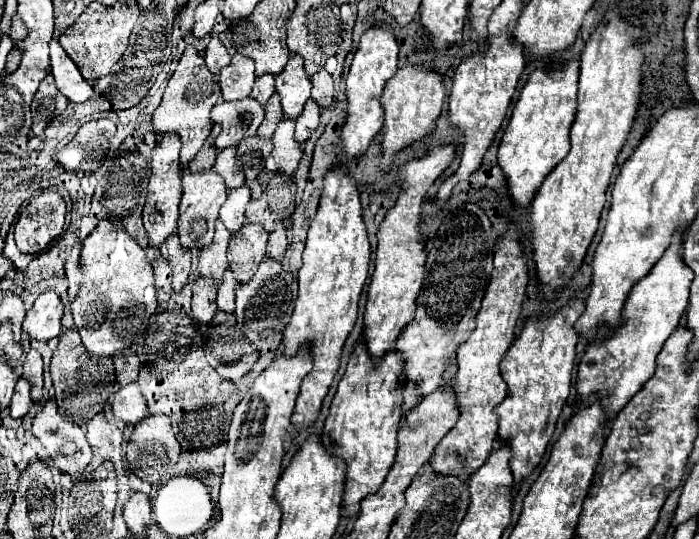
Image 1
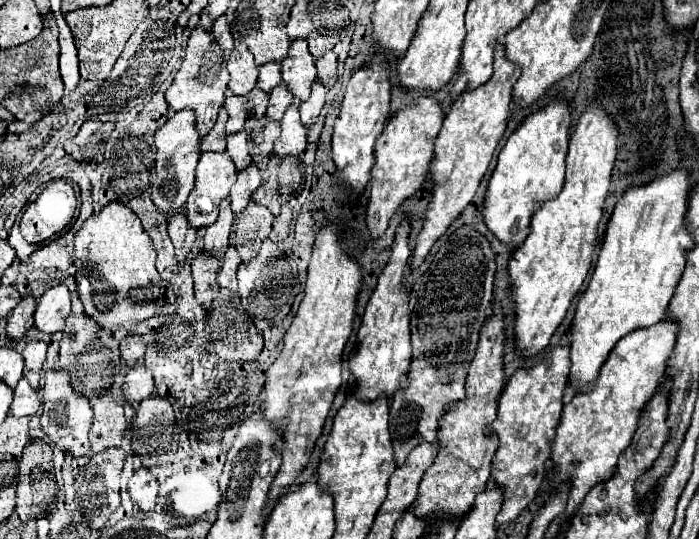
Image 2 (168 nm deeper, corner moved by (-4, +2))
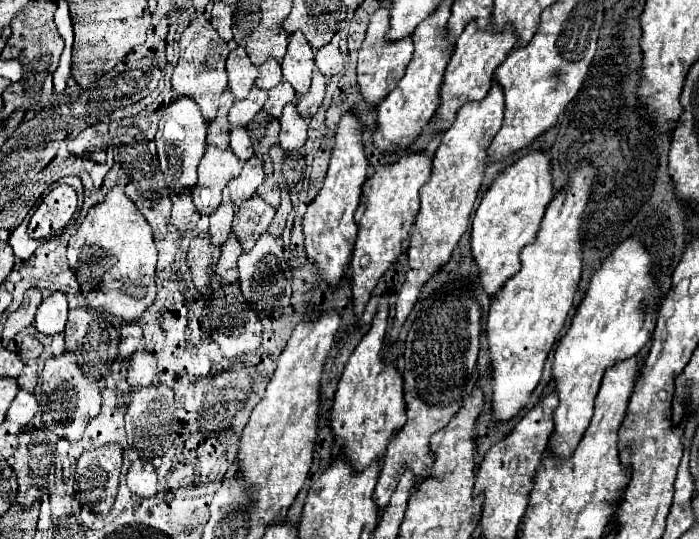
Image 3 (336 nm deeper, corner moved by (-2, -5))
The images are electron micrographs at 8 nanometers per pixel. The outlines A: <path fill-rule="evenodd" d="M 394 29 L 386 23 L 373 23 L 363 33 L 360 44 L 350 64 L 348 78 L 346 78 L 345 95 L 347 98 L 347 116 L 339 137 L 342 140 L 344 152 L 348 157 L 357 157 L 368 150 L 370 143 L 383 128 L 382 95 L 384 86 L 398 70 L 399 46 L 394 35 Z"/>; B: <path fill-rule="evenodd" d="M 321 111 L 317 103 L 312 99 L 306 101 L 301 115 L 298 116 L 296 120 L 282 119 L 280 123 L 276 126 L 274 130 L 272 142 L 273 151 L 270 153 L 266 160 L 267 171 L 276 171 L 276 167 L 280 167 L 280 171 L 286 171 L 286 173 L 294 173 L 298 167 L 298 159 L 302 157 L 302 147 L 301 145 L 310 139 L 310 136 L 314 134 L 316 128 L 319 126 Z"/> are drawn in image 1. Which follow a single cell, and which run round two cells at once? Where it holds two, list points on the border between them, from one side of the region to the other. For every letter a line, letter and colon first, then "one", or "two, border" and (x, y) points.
A: one
B: two, border (295, 120), (294, 139), (301, 144)

